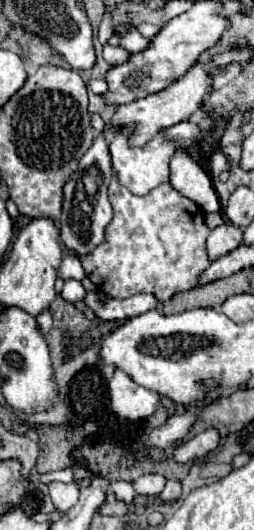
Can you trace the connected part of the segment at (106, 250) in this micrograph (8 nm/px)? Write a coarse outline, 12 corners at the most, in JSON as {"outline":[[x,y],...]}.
{"outline":[[161,184],[109,186],[99,290],[161,302],[209,262],[205,212]]}

